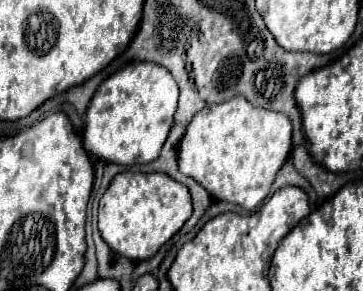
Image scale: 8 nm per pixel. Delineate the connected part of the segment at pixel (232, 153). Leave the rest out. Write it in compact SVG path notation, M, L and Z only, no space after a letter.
M241 95L217 105L207 105L193 117L187 127L187 133L179 143L179 169L183 175L203 185L213 199L237 203L247 211L255 211L269 195L275 175L291 153L291 131L291 119L285 113L253 107Z

